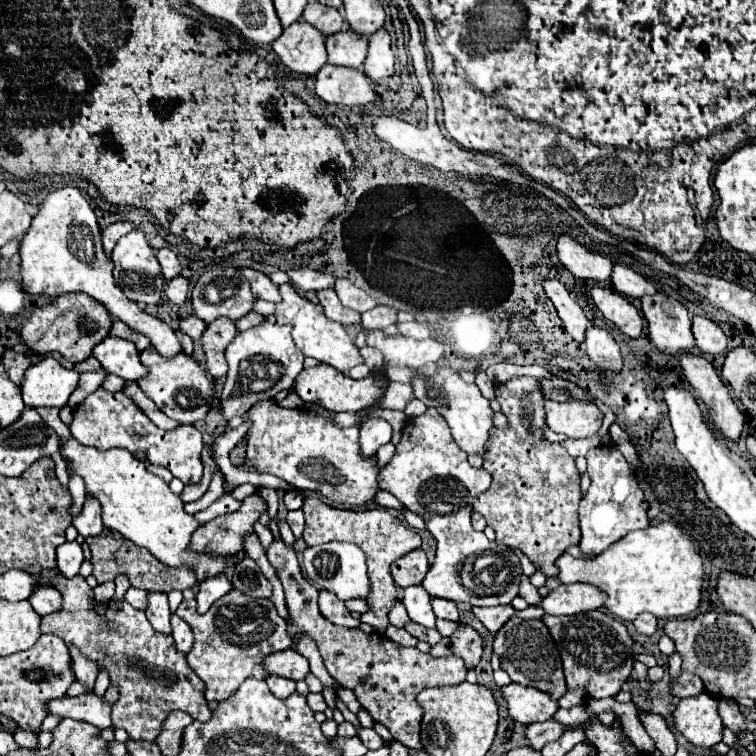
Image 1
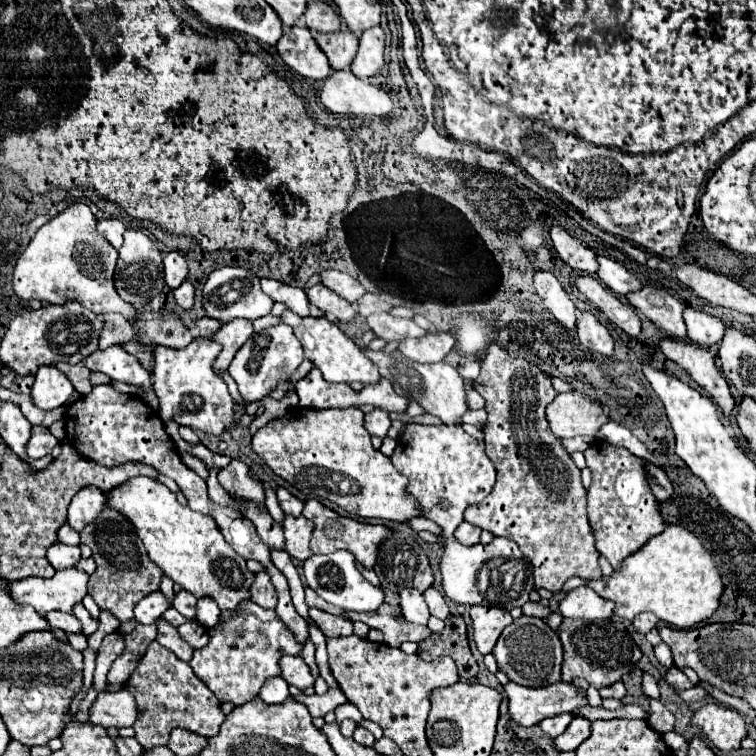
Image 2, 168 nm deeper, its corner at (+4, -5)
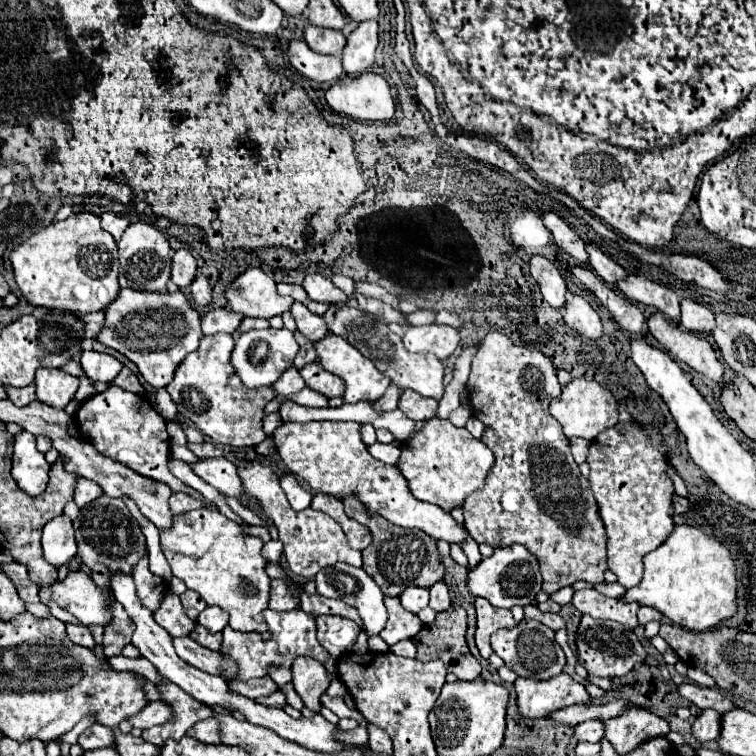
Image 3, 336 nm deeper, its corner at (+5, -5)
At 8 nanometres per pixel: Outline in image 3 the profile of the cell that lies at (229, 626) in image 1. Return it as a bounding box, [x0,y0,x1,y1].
[221,609,339,681]

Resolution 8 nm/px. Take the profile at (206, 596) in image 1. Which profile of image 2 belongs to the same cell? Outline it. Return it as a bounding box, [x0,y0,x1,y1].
[196,597,220,627]

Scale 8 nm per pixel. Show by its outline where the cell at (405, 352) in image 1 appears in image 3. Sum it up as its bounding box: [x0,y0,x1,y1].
[403,325,459,359]

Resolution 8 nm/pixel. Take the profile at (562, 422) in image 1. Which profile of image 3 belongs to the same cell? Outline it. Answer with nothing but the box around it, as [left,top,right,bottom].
[549,379,619,441]

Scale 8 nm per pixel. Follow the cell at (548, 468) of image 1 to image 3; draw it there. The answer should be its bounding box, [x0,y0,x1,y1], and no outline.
[463,331,607,593]

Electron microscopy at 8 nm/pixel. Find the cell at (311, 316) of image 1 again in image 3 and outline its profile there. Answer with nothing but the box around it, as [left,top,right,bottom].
[315,335,391,403]

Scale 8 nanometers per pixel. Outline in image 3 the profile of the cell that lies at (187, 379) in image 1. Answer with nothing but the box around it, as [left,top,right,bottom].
[167,333,275,447]

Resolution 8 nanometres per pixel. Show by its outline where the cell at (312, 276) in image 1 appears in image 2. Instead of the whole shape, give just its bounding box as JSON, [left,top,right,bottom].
[320,271,366,303]

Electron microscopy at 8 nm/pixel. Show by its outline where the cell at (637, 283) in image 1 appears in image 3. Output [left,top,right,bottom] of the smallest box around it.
[587,249,627,283]

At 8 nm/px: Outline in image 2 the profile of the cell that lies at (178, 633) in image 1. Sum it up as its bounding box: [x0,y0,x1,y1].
[178,621,208,649]

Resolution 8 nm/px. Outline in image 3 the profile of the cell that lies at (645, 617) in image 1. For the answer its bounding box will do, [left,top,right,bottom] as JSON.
[639,607,663,625]

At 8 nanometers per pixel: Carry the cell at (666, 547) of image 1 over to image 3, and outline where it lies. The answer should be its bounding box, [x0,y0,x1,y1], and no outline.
[623,525,737,631]

